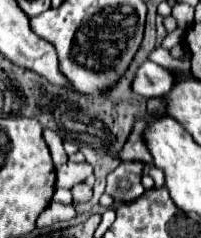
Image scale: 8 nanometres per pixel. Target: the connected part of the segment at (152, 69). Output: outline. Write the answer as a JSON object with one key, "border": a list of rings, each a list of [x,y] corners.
{"border":[[[145,61],[137,71],[137,77],[133,81],[133,91],[147,99],[163,97],[177,85],[177,79],[179,77],[175,73],[171,73],[169,69],[159,67],[153,61]]]}

